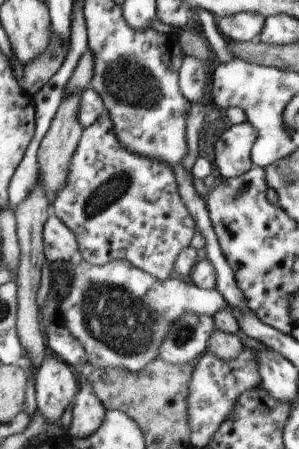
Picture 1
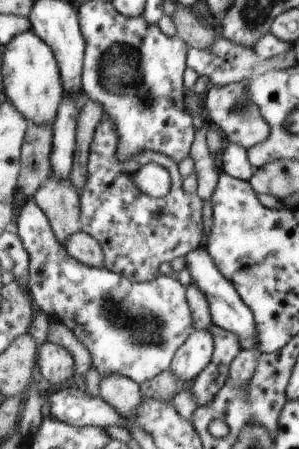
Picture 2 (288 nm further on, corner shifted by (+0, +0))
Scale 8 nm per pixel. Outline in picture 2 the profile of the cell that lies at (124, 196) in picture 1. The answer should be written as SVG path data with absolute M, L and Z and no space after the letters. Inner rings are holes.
M107 116L101 118L101 122L95 126L93 142L89 144L89 160L87 160L87 176L83 190L79 192L81 202L81 232L93 236L103 250L103 268L111 270L115 274L123 274L129 280L135 280L137 284L149 282L159 274L161 264L169 264L177 256L187 256L189 252L197 250L203 240L203 226L201 226L201 198L197 194L189 194L183 190L183 178L177 172L177 164L169 160L163 154L157 152L141 152L127 162L119 162L115 158L115 134L117 126ZM145 164L159 164L169 172L171 188L163 198L151 198L145 192L141 192L133 176L135 172Z

